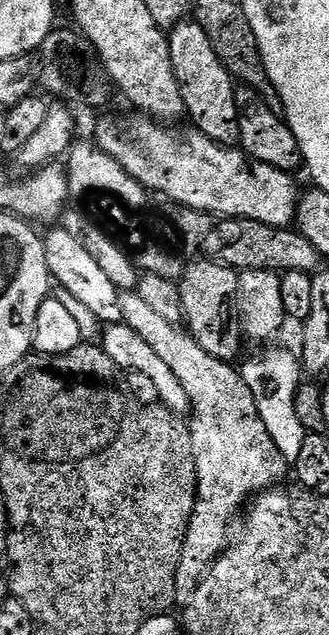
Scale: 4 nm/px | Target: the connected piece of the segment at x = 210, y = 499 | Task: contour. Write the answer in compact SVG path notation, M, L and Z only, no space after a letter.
M131 290L121 295L121 314L123 323L137 330L137 334L141 334L141 338L145 338L145 342L149 342L154 352L169 365L169 370L177 374L177 382L185 386L185 394L189 394L191 403L189 427L193 438L193 458L199 471L199 495L195 501L195 513L183 543L181 562L175 575L175 595L178 603L185 606L193 598L197 586L207 574L207 569L227 551L227 531L230 530L231 519L238 514L239 507L241 512L244 505L260 492L282 485L286 481L283 479L289 476L289 462L281 454L281 450L277 450L277 442L269 438L269 430L265 430L265 422L261 422L253 390L249 390L242 371L238 367L234 368L234 363L213 358L213 354L201 350L198 342L180 325L165 322L165 318L161 318L152 310L149 302L145 302L145 298L141 298L138 291Z

